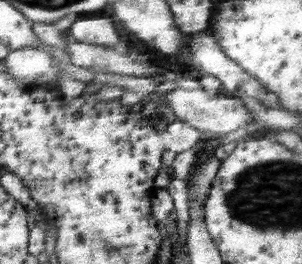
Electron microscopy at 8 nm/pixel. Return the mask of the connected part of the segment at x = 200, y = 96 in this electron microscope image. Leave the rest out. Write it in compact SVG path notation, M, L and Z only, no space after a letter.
M203 86L193 90L177 87L167 95L161 97L159 103L163 102L176 111L178 119L185 120L200 130L212 130L212 132L220 132L220 134L236 132L240 128L246 128L253 119L256 120L256 116L248 111L248 108L244 106L240 98L212 96Z

